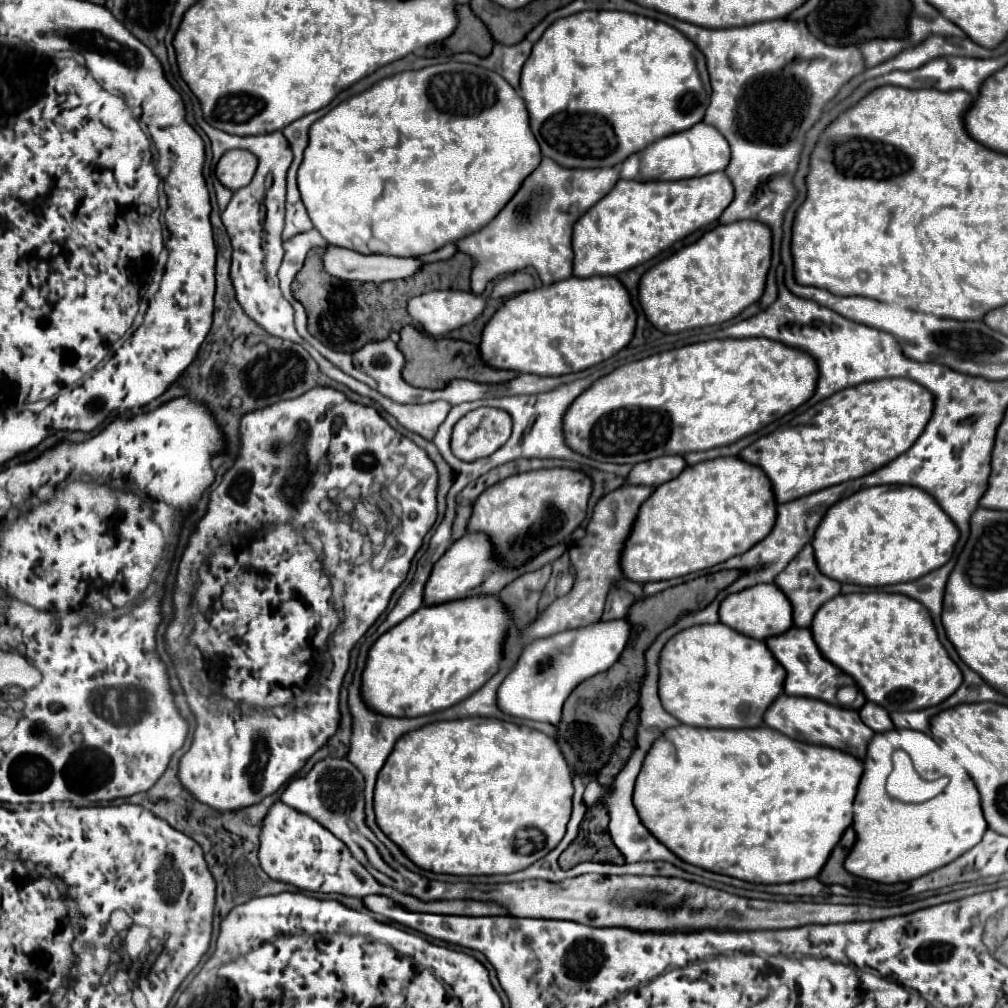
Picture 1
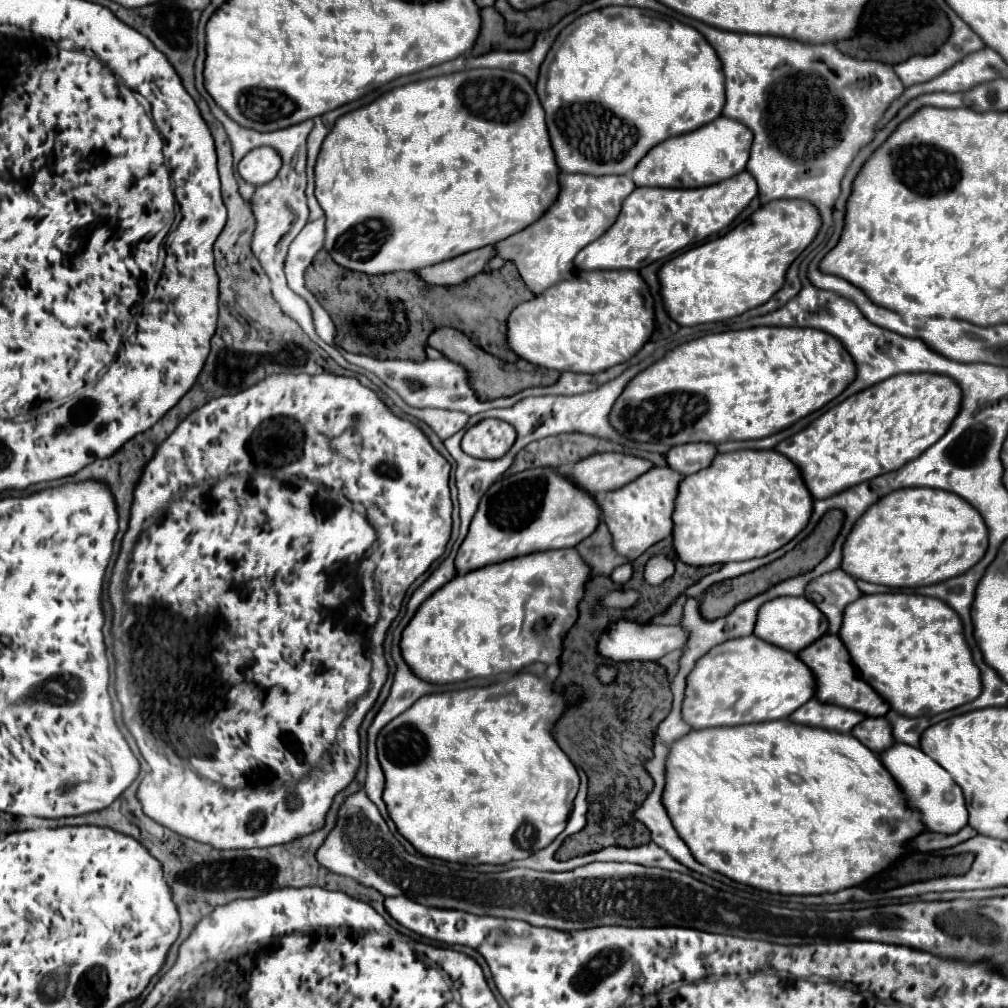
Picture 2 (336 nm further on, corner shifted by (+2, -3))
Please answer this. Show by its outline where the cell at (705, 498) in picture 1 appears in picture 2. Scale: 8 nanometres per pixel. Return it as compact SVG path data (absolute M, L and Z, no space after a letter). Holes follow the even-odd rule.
M774 449L762 451L732 451L720 453L710 467L684 477L676 497L674 519L674 549L688 565L716 565L730 561L744 561L764 557L790 543L806 525L812 515L814 497L810 495L800 469L782 453Z

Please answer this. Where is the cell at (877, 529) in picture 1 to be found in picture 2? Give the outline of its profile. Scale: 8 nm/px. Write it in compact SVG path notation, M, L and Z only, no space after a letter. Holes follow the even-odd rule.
M898 489L856 521L844 543L842 569L868 583L922 587L966 573L984 557L986 549L988 527L960 495L942 489Z

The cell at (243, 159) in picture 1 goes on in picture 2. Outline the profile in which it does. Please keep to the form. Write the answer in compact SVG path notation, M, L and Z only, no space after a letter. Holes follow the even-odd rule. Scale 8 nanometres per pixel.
M272 147L252 149L238 165L238 173L252 185L264 185L272 181L282 167L282 159Z

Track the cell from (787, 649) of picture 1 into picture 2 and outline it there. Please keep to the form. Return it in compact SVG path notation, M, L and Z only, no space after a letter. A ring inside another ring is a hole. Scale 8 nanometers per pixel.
M824 635L824 639L818 639L816 643L808 645L804 651L798 653L798 657L812 669L816 677L816 697L822 703L846 707L864 713L866 717L884 717L890 711L890 705L860 677L856 667L852 665L850 653L844 647L842 639L838 635Z

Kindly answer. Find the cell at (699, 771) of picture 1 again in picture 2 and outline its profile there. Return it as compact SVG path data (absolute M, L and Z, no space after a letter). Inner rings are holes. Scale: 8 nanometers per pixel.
M790 719L766 721L766 723L756 723L756 725L700 729L700 731L690 731L688 735L680 737L672 745L672 751L666 763L664 807L668 807L672 825L676 827L684 843L690 847L696 861L700 861L702 865L738 883L744 883L762 891L770 891L770 893L782 893L782 895L824 895L824 893L836 893L840 889L856 887L864 883L866 879L878 875L880 871L890 869L902 855L908 853L908 841L926 829L924 823L920 821L920 815L916 815L916 811L906 805L902 789L898 787L894 777L888 773L880 757L868 751L868 747L864 747L854 735L798 725Z

